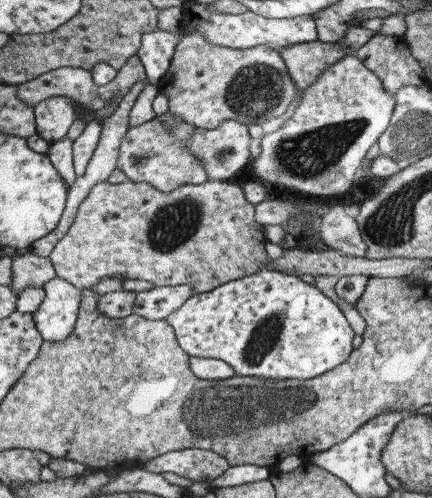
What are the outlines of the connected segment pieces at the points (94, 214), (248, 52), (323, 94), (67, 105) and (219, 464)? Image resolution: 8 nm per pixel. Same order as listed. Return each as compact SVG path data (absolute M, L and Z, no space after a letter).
M126 180L121 184L115 185L103 181L93 186L88 196L86 196L84 201L77 207L75 219L72 220L71 226L67 229L64 237L51 249L48 257L53 265L56 276L66 280L80 291L93 286L102 278L122 277L125 279L146 280L147 282L152 282L155 287L190 284L194 290L194 294L204 293L226 282L249 276L261 270L261 264L265 264L265 262L269 260L264 249L266 240L263 237L263 225L257 224L257 222L253 220L253 211L254 204L245 200L244 192L241 190L240 184L234 181L206 180L198 185L184 184L178 186L168 193L157 190L148 182L131 182Z
M197 31L183 35L179 39L168 70L155 85L158 93L168 96L174 113L181 115L181 119L186 123L205 130L217 128L224 120L233 120L246 126L250 123L259 125L269 118L281 116L298 96L298 88L289 78L280 53L276 50L270 49L267 45L246 49L217 46Z
M345 55L340 61L325 67L300 94L293 114L283 121L276 131L262 135L260 152L254 159L253 176L270 182L274 186L274 196L281 201L294 202L299 194L306 196L335 196L355 184L361 159L387 128L394 107L393 94L383 90L381 81L372 71L366 70L363 63L353 55Z
M65 96L47 97L34 106L35 133L50 144L65 136L75 118L77 118L77 103Z
M184 449L167 452L144 464L147 472L172 472L192 482L211 482L229 468L228 463L208 449Z

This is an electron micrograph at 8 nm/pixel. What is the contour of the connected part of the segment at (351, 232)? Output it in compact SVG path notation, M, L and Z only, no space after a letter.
M333 205L328 211L319 218L317 233L322 244L345 255L363 257L366 248L358 233L356 221L345 214L343 205Z

